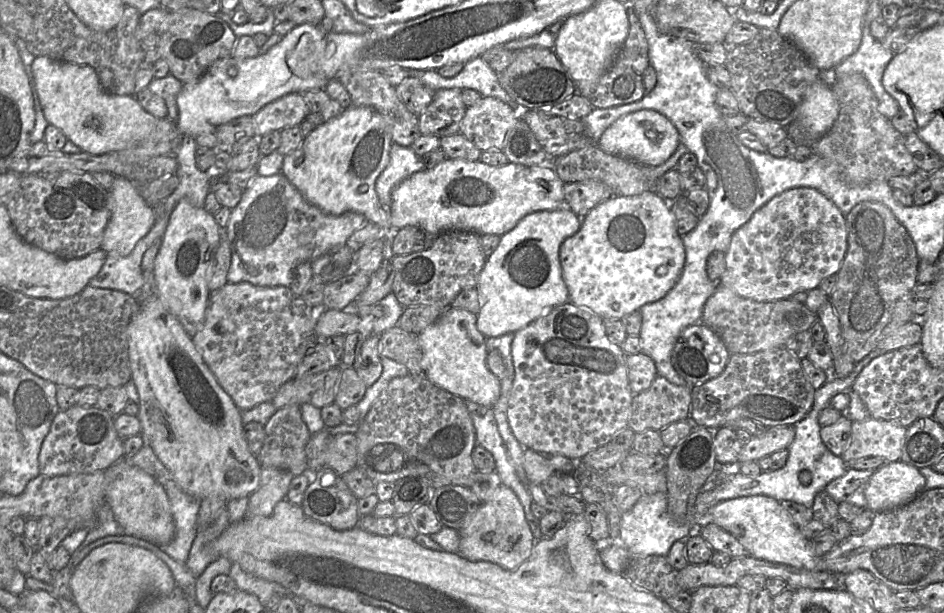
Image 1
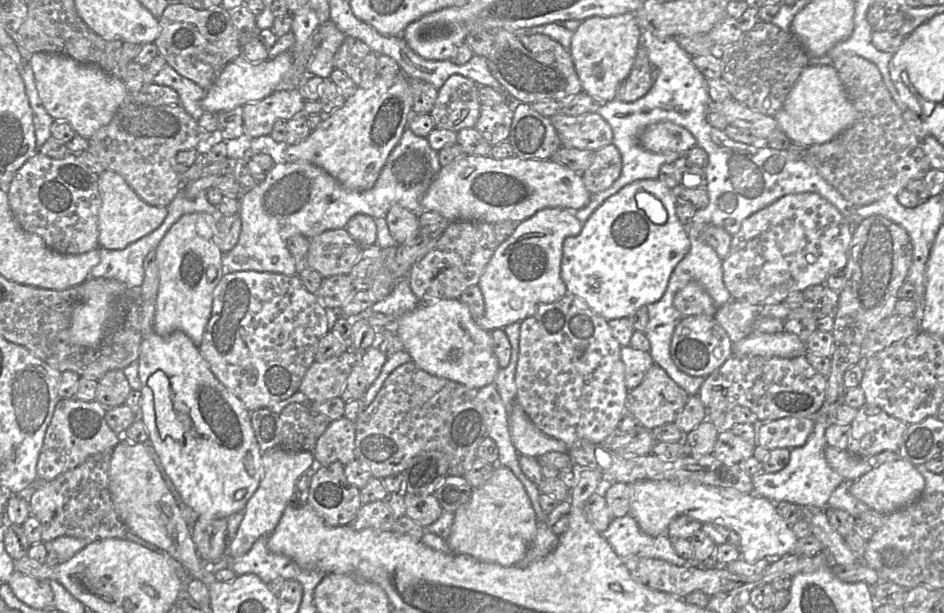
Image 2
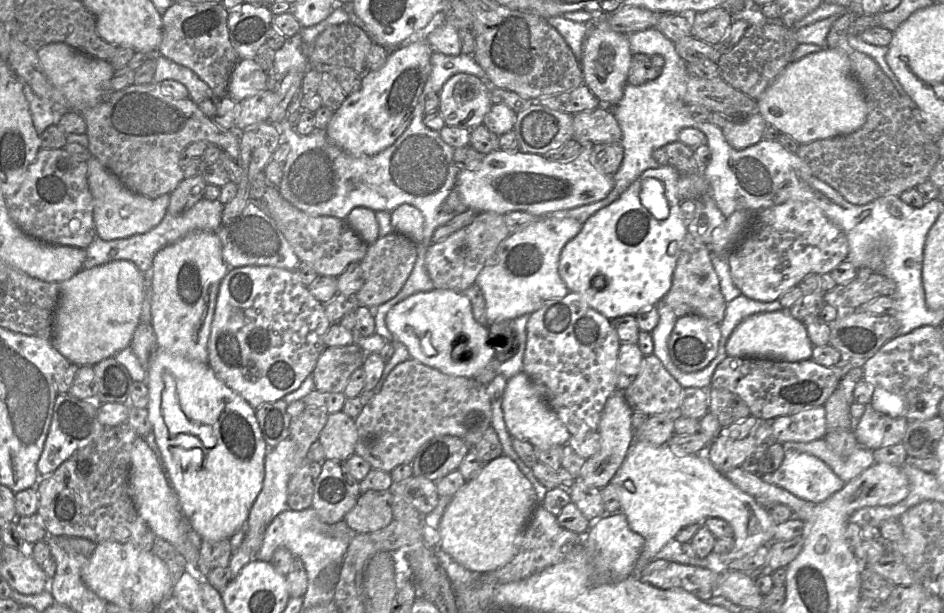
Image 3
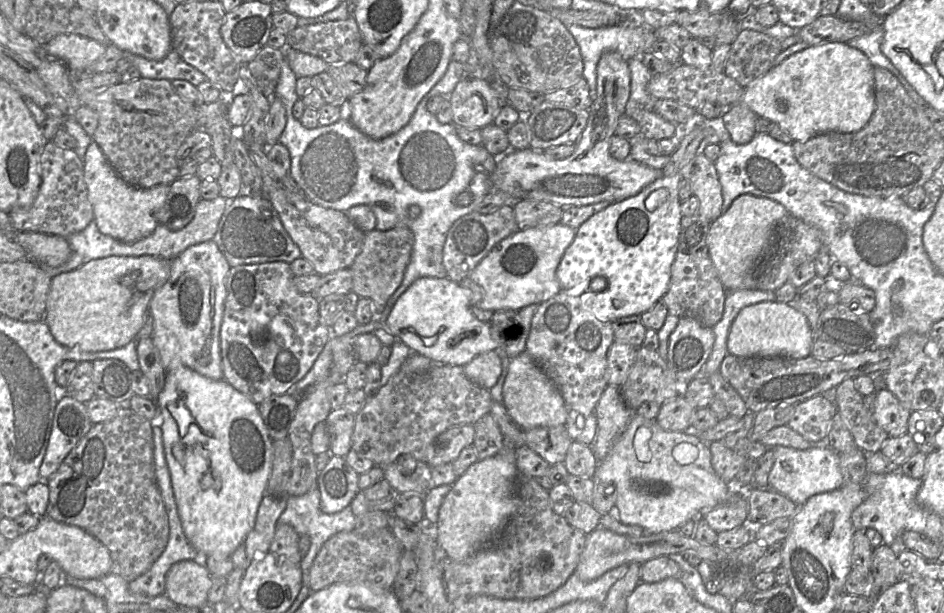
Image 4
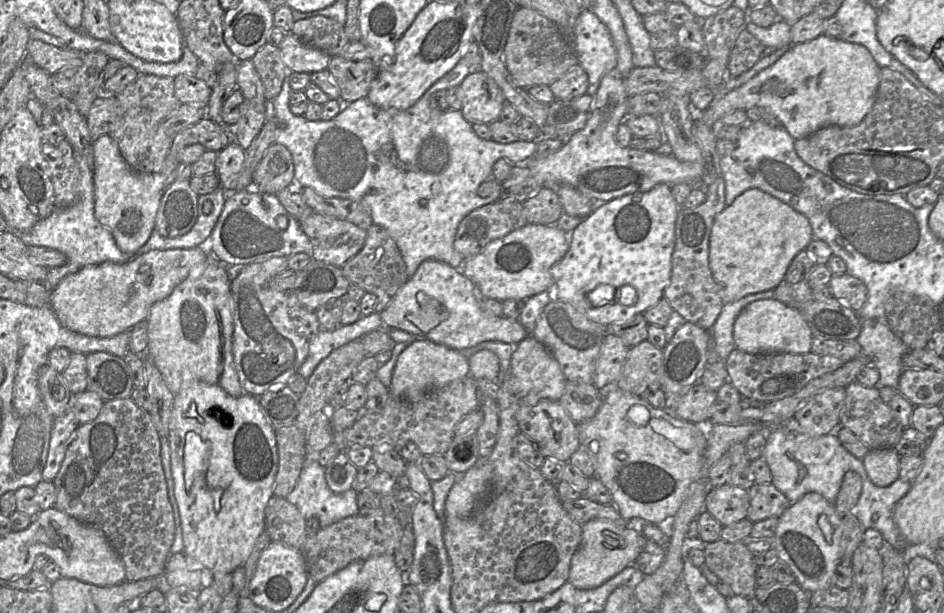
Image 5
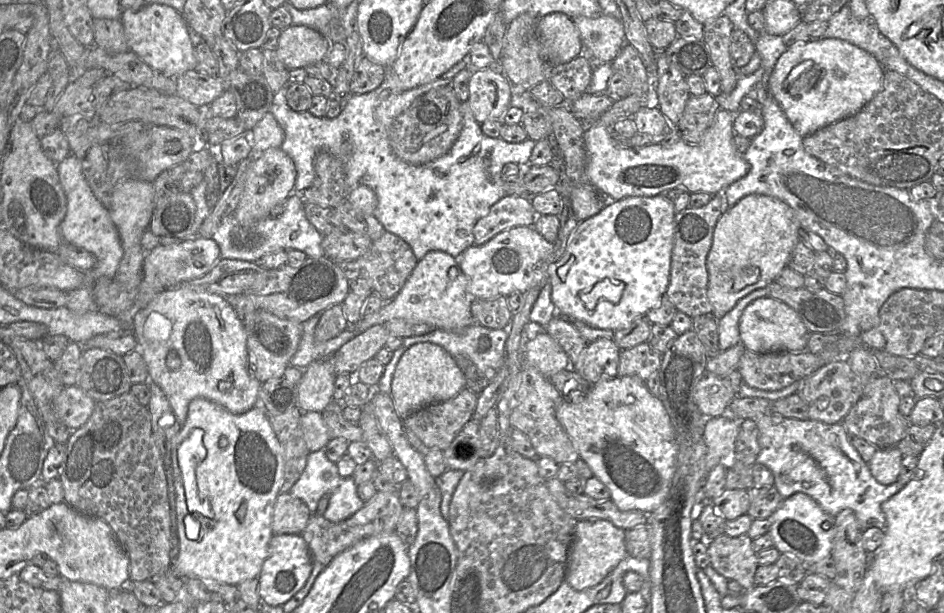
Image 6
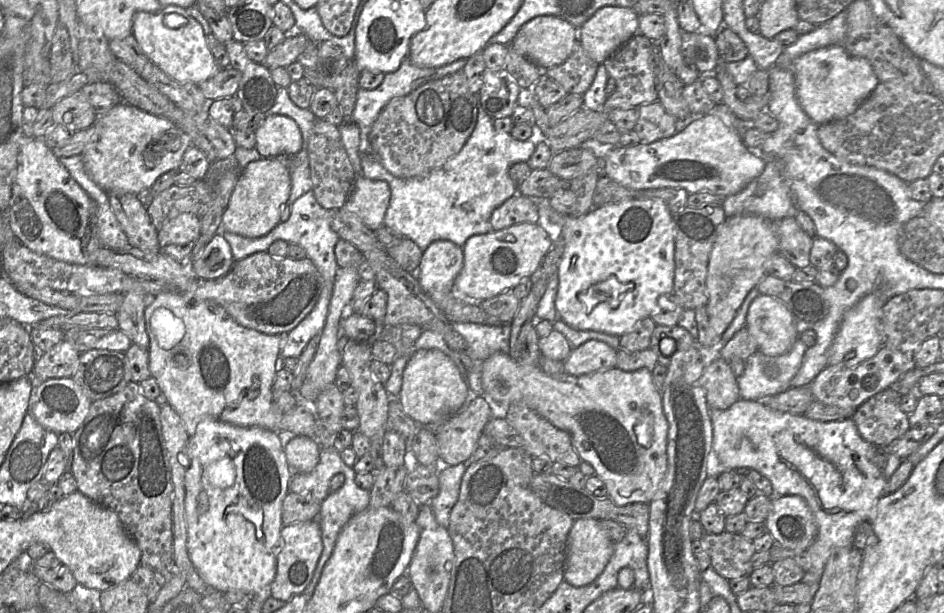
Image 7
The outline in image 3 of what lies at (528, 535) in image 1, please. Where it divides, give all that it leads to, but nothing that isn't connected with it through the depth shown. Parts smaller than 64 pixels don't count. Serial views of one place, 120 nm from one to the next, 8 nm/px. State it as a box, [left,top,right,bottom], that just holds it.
[438,455,538,574]

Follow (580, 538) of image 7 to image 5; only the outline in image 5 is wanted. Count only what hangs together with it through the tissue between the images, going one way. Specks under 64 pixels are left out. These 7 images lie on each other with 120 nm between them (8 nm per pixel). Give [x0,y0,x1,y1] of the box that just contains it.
[568,519,647,590]

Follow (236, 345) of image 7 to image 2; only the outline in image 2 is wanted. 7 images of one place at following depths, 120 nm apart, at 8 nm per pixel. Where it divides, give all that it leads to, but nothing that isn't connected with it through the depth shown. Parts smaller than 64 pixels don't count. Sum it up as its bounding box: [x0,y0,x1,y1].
[155,214,223,347]

